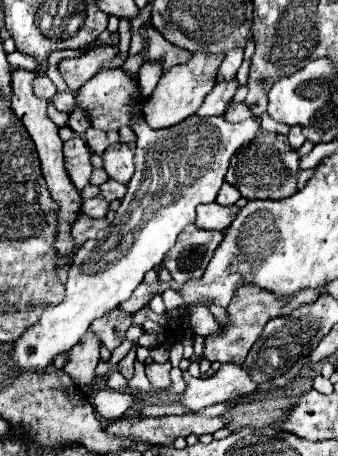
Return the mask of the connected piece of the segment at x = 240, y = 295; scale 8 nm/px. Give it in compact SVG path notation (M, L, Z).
M241 284L241 288L237 288L237 296L233 296L233 304L229 304L229 308L227 308L231 322L225 326L225 330L221 334L205 338L205 352L203 352L203 356L209 362L243 364L247 352L251 350L251 346L255 344L255 340L261 334L263 326L271 318L287 316L299 306L313 304L317 298L319 298L317 292L299 292L297 296L289 296L289 300L277 300L277 296L269 296L269 292L265 292L261 288L253 288L253 284Z

